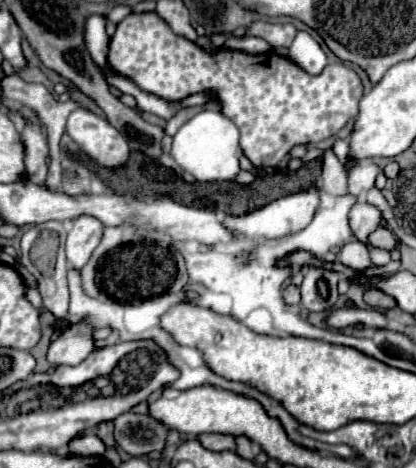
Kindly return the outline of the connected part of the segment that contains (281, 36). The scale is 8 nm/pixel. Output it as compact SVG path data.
M253 22L249 26L249 36L261 36L273 48L275 46L291 46L297 30L293 24L269 24L269 22Z

